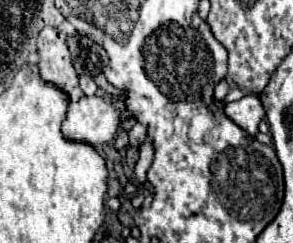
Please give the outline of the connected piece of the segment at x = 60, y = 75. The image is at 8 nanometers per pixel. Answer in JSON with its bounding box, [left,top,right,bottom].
[38,28,84,102]

